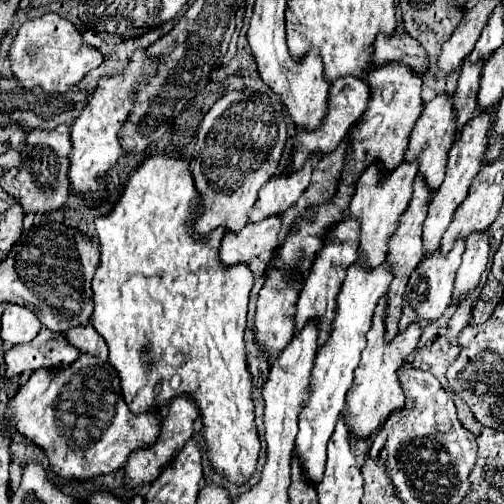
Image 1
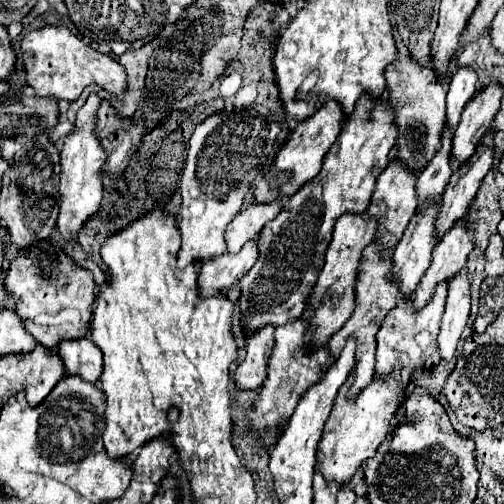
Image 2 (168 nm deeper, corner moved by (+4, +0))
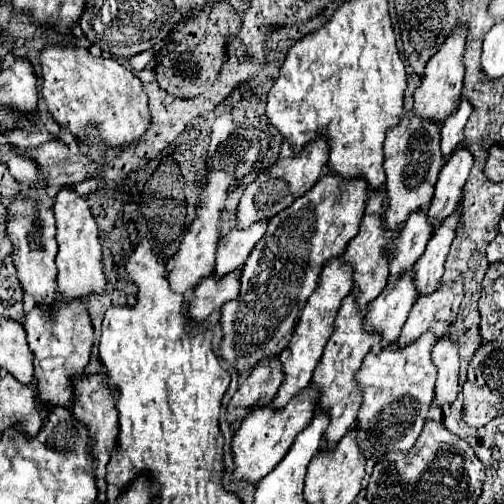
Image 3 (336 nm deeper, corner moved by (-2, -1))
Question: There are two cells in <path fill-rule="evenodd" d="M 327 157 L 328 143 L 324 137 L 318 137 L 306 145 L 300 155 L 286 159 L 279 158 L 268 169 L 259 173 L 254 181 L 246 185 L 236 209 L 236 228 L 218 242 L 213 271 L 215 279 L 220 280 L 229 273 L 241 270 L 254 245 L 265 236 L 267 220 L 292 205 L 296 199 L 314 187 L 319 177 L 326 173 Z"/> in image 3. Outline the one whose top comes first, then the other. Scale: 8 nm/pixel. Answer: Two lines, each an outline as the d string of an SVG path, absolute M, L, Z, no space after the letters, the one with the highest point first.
M318 137L306 145L300 155L286 159L278 159L268 169L256 176L246 185L236 209L236 228L246 229L253 223L269 220L280 211L286 209L314 187L319 177L326 173L328 143L324 137Z
M267 220L249 225L246 229L232 229L220 238L215 255L213 277L222 279L229 273L241 270L254 245L265 236Z

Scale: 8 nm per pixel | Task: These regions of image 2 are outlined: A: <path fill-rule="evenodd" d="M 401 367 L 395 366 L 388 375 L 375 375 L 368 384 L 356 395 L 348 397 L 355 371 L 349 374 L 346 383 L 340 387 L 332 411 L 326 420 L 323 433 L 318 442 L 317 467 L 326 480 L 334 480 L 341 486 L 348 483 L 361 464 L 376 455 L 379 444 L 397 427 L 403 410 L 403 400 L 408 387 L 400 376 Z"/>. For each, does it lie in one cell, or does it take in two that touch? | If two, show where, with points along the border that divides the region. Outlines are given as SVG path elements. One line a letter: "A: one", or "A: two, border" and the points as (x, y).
A: one

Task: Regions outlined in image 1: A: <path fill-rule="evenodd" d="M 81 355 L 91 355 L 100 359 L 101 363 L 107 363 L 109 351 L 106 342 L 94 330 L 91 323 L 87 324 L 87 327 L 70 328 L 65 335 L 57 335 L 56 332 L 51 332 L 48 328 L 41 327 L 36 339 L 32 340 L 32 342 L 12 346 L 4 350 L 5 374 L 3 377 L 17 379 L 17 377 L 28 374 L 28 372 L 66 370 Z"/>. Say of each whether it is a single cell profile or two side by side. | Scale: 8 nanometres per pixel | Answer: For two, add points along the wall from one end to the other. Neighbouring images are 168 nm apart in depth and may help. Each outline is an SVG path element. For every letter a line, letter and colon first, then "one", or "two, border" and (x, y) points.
A: two, border (65, 335), (65, 339), (81, 354)

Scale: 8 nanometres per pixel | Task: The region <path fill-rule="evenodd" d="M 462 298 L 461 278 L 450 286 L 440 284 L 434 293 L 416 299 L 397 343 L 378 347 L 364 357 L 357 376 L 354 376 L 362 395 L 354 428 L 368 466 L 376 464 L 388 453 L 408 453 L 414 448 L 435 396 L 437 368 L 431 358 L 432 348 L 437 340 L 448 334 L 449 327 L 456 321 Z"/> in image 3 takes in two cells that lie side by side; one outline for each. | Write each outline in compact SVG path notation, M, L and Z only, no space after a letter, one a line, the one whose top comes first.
M458 278L450 286L439 288L417 298L397 339L399 346L410 345L423 333L432 332L437 340L448 334L449 327L456 321L463 298L463 280Z
M426 332L410 345L393 343L385 348L378 347L364 357L357 376L354 376L362 395L354 428L368 466L376 464L388 453L408 453L414 448L435 396L437 368L431 354L436 343L435 335Z

